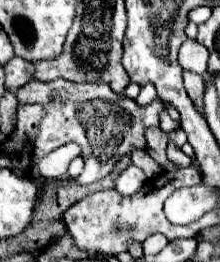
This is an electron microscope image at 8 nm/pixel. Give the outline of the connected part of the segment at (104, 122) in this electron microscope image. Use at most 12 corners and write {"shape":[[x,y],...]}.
{"shape":[[31,80],[19,104],[43,104],[33,144],[81,146],[93,184],[159,128],[161,100],[139,106],[109,84]]}

